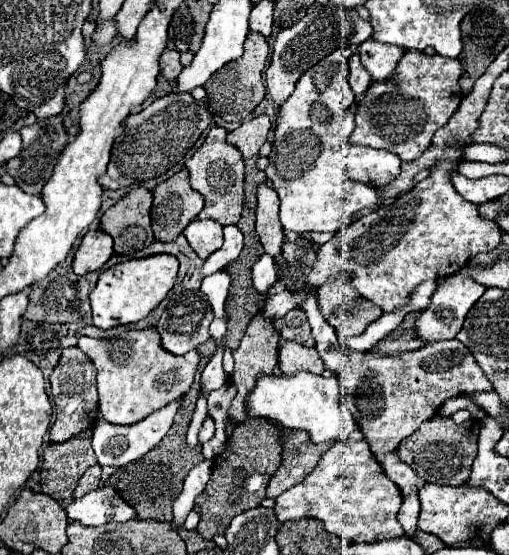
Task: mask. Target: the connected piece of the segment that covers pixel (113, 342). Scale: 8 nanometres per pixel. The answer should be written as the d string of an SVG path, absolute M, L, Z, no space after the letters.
M155 328L149 330L127 330L117 338L87 338L81 336L77 344L97 368L97 390L99 390L99 410L103 418L111 424L135 424L149 416L151 412L167 406L169 402L187 394L193 384L199 352L189 352L183 356L169 354L159 344L159 334Z

